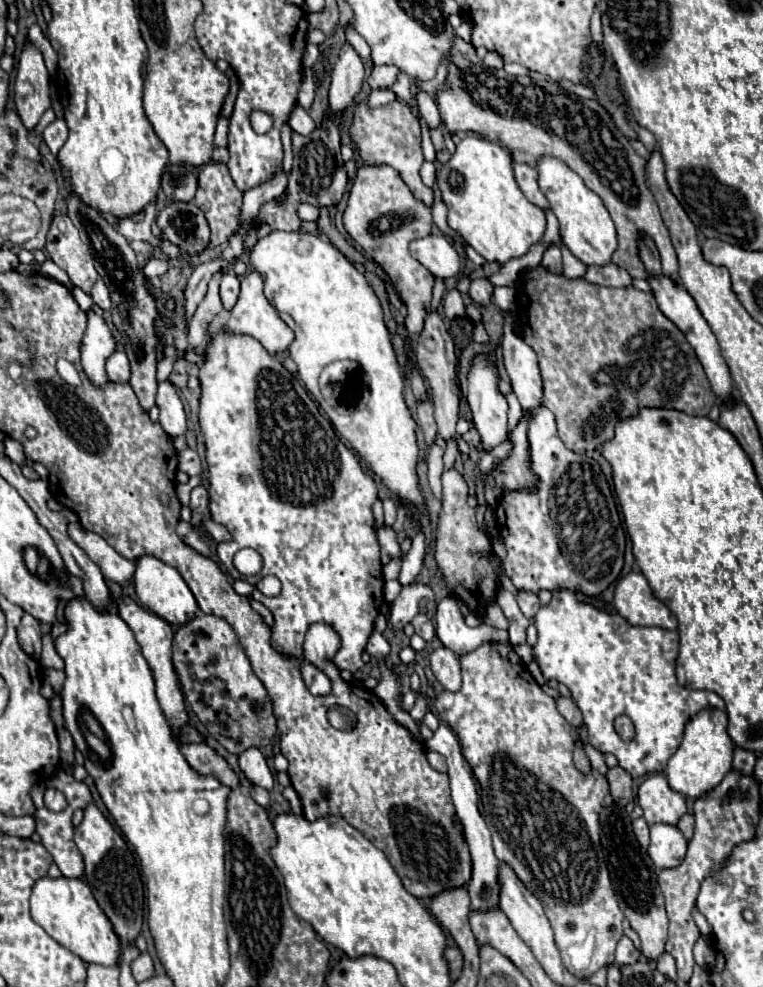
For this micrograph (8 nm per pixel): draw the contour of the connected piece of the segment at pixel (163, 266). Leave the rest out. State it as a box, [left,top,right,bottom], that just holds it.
[144,258,168,278]

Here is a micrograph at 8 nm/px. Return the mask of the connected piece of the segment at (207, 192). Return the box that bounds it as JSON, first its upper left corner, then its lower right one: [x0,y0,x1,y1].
[194,162,244,248]

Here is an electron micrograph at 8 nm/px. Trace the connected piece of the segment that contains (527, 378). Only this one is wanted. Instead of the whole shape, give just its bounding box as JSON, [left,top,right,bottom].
[502,312,542,410]

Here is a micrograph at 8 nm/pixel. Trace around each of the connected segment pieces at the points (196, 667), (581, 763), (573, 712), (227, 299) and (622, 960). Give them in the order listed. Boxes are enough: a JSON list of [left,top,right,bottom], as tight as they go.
[[172,614,278,754],[574,738,590,772],[556,698,582,728],[220,274,240,310],[616,936,640,966]]

